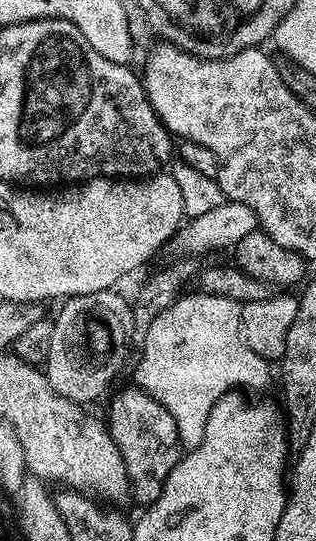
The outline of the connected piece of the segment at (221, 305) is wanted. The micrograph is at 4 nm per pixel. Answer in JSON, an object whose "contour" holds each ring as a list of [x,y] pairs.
{"contour":[[[201,292],[194,294],[183,293],[179,296],[170,307],[164,308],[162,312],[154,320],[151,327],[147,330],[146,341],[140,346],[142,351],[142,359],[138,362],[138,379],[137,385],[146,393],[151,394],[160,404],[164,404],[164,408],[168,408],[168,412],[172,416],[172,420],[176,420],[176,428],[178,429],[178,440],[183,447],[193,448],[200,444],[200,440],[204,440],[204,428],[208,424],[208,416],[212,412],[212,408],[226,394],[237,391],[238,386],[247,386],[250,390],[262,390],[270,382],[270,366],[271,363],[265,358],[256,356],[256,352],[252,352],[252,348],[248,348],[248,344],[242,335],[242,306],[236,301],[224,296],[208,295]]]}

